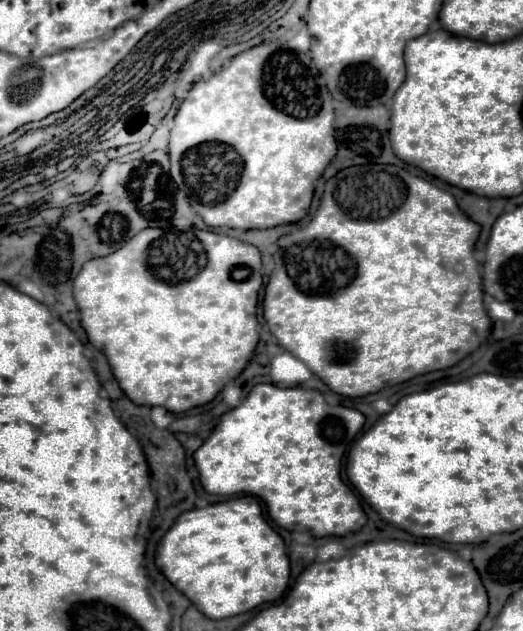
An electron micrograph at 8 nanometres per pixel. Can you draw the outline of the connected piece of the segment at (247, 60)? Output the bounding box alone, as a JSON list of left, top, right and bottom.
[168,41,336,229]

